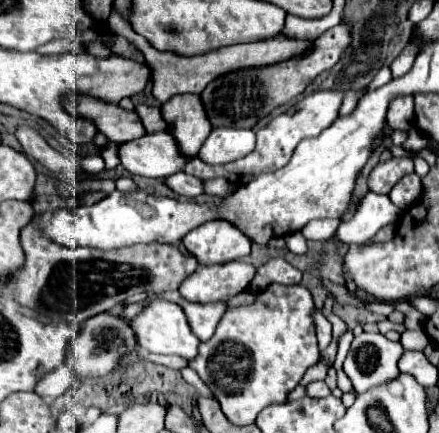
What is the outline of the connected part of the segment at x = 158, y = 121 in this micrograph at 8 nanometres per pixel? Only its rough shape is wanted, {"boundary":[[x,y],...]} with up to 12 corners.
{"boundary":[[141,103],[135,111],[147,133],[167,129],[159,107]]}

